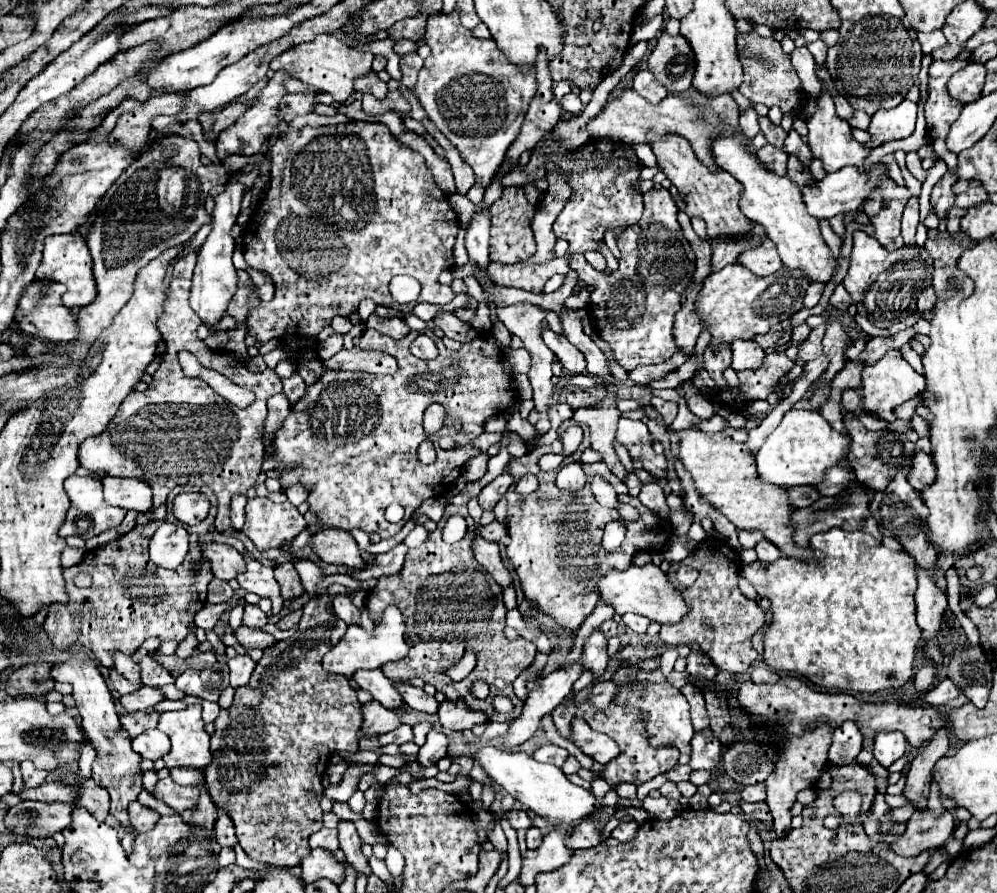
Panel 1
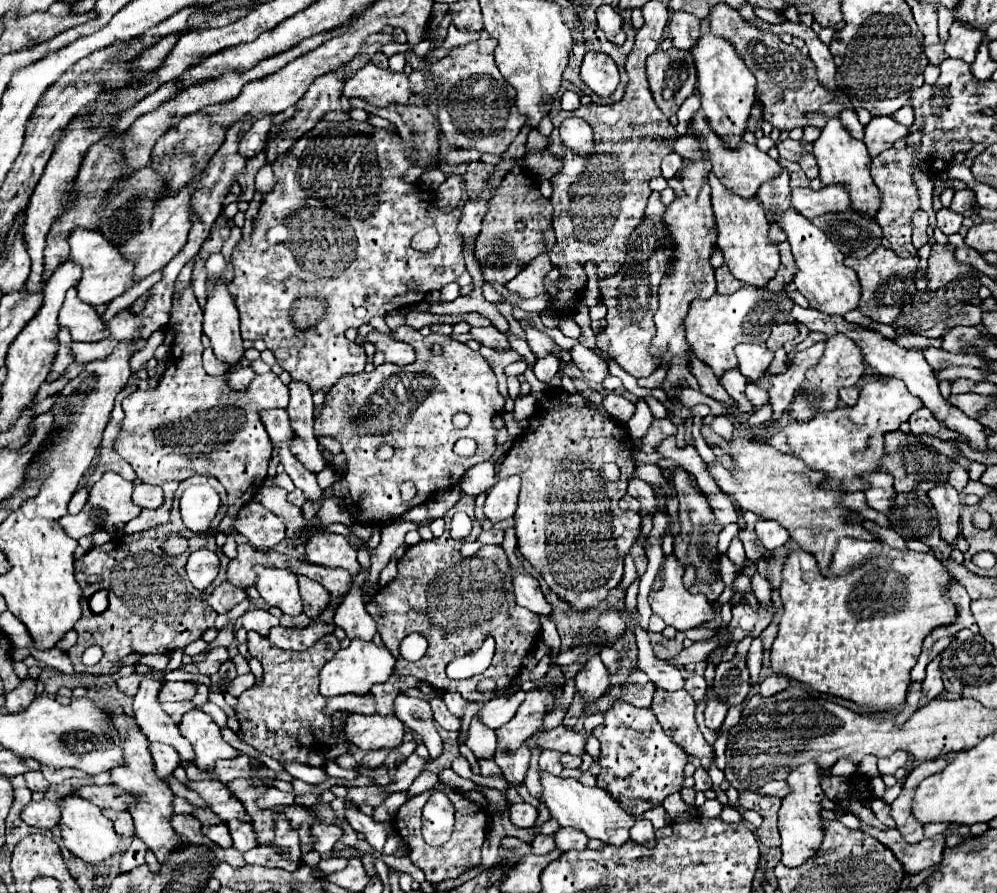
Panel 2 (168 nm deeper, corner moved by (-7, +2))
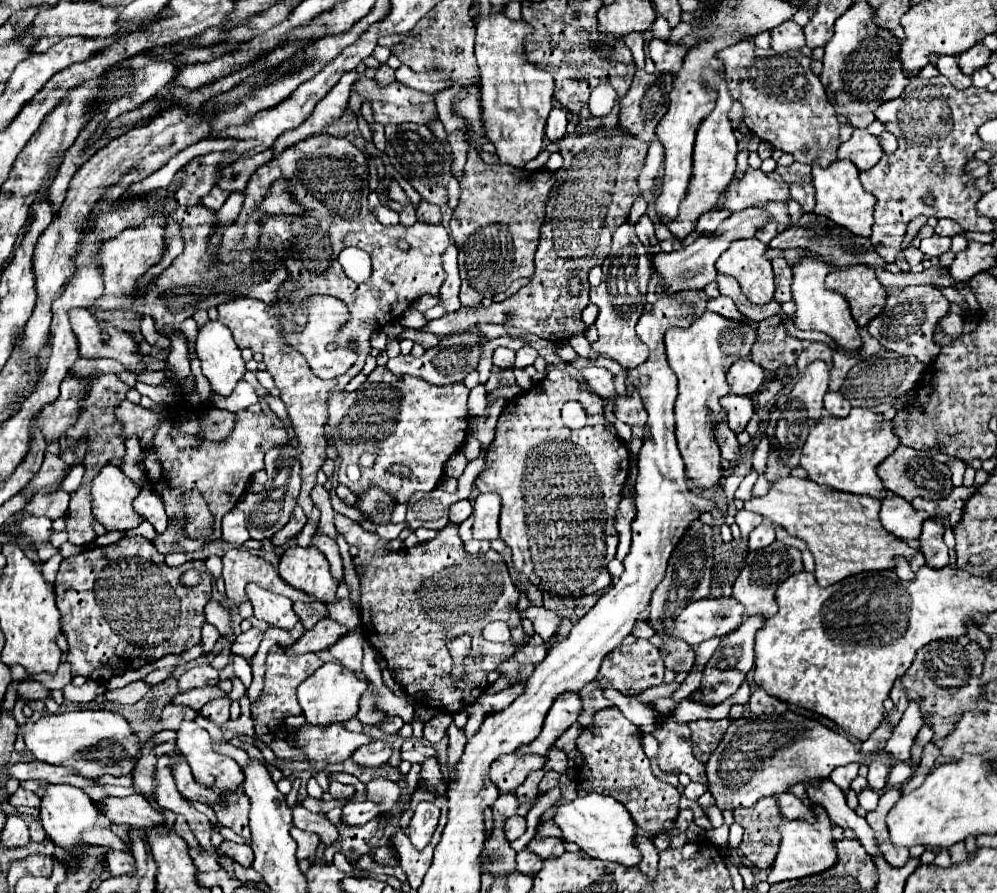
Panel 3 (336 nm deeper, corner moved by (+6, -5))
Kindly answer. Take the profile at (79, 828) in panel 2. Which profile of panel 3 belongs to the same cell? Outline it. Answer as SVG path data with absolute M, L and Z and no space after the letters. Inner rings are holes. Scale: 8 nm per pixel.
M45 784L43 786L43 796L41 796L41 822L47 832L47 836L65 852L81 852L87 846L79 842L79 834L83 830L91 830L95 826L99 812L93 800L75 786L69 784Z

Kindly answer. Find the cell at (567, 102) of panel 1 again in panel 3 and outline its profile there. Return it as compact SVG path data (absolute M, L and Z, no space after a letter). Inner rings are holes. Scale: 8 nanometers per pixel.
M553 108L553 110L551 110L551 116L549 116L549 120L547 120L547 130L545 130L547 138L549 138L551 142L561 140L561 138L565 136L565 128L567 128L567 110L563 110L563 108Z

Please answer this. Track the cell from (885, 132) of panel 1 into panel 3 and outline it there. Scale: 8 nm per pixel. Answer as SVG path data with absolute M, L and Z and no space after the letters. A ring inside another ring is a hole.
M853 130L853 136L839 146L837 158L849 158L859 170L873 168L879 158L883 156L883 150L875 136L871 136L867 130Z

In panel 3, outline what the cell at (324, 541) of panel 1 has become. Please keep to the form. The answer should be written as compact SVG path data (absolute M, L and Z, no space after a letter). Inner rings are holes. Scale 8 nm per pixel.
M291 546L279 558L277 572L289 586L313 596L323 604L335 602L337 582L331 576L327 558L313 546Z

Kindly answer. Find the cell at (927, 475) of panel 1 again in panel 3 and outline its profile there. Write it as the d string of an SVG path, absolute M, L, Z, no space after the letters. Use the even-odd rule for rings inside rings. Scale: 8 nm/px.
M931 518L923 524L923 534L919 538L921 548L919 552L925 556L927 566L929 568L945 568L949 566L949 554L947 554L947 546L943 544L943 520L941 518Z

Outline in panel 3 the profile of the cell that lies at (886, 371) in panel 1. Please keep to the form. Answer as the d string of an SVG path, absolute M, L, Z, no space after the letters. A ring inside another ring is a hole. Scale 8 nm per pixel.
M853 408L847 418L821 418L817 426L809 430L809 438L803 446L801 466L807 470L809 478L831 490L841 490L849 494L869 494L875 498L885 498L885 488L877 476L877 466L887 456L891 456L899 446L893 434L893 424L885 422L881 414L867 408Z

